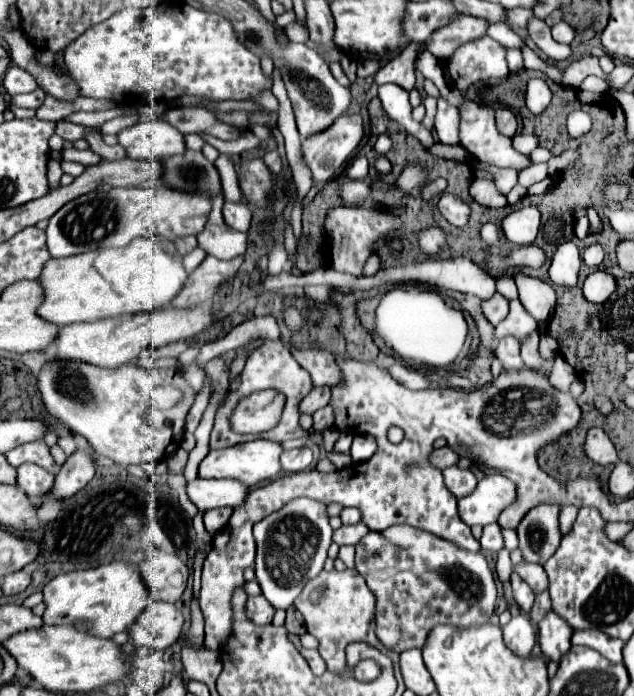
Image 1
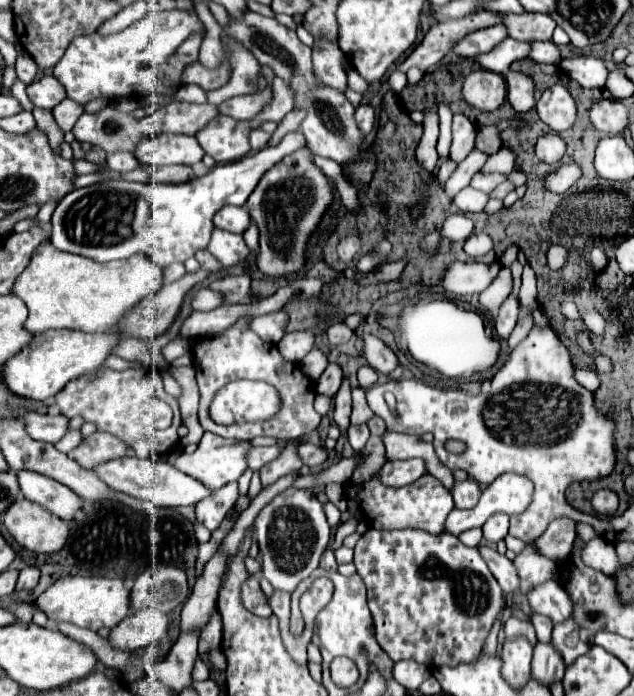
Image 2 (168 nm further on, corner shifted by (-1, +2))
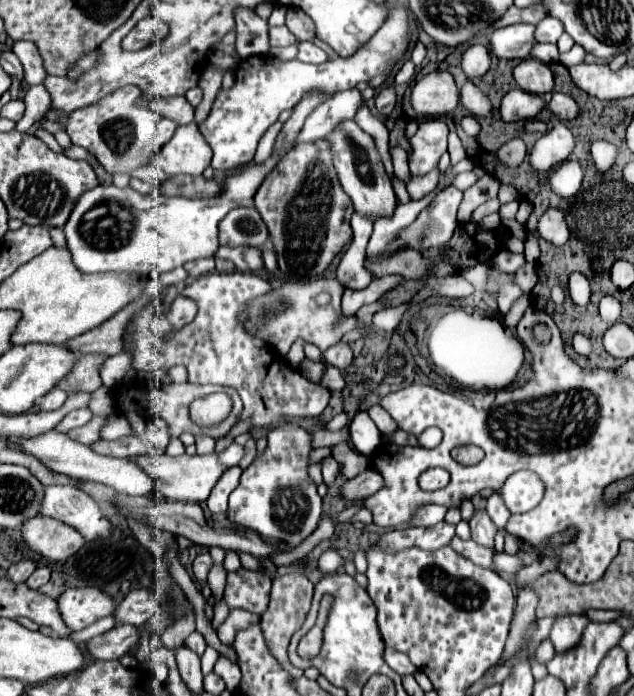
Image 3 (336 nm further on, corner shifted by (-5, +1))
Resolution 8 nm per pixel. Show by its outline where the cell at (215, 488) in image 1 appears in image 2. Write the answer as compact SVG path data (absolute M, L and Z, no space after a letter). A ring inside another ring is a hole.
M124 456L118 460L110 460L100 464L98 468L94 468L94 472L100 476L102 482L106 482L110 488L130 494L134 498L142 498L148 500L156 506L168 506L168 508L176 508L176 506L196 506L202 498L208 498L210 494L214 494L212 488L204 486L202 482L190 478L188 474L182 474L180 470L172 468L166 462L154 462L154 460L140 460L134 456Z

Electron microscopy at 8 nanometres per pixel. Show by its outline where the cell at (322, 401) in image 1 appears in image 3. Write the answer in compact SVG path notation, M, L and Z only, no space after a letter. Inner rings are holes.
M338 341L334 347L328 347L324 351L324 361L326 361L326 365L332 365L332 367L336 367L340 371L346 371L350 367L350 363L352 363L350 345L344 343L344 341Z

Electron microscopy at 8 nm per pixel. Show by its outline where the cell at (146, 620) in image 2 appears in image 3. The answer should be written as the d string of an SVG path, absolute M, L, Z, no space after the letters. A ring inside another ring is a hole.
M116 625L114 629L92 637L86 643L90 655L98 661L112 661L124 657L136 643L138 643L138 629L132 625Z

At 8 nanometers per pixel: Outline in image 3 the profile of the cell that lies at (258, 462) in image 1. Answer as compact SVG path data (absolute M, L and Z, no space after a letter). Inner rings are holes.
M226 435L222 439L218 439L216 445L216 453L210 457L170 457L170 455L158 455L158 457L132 457L134 463L138 463L138 467L142 467L142 471L146 471L152 479L160 481L160 485L156 485L154 493L160 493L164 499L170 501L188 501L188 503L204 503L208 499L214 487L214 483L218 481L218 477L222 475L222 471L226 469L226 465L222 465L218 461L218 453L232 443L232 435Z

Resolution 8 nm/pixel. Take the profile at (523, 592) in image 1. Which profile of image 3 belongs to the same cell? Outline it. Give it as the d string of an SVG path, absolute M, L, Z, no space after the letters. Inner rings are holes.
M454 537L450 541L450 547L454 547L454 551L458 551L462 557L470 559L472 563L480 565L480 567L488 567L488 569L494 569L492 565L492 557L494 557L494 551L488 549L488 547L482 547L478 543L474 543L472 539L470 541L462 541L460 537Z

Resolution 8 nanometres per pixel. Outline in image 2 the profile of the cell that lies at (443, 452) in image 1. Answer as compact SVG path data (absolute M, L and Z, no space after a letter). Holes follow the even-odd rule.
M406 458L386 462L382 466L380 478L388 486L406 486L410 482L416 482L424 474L426 474L426 462L422 458Z

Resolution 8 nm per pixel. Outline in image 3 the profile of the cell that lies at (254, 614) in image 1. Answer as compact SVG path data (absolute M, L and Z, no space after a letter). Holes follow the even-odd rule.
M240 567L228 573L224 587L224 601L230 609L246 609L262 615L268 607L272 581L262 571Z

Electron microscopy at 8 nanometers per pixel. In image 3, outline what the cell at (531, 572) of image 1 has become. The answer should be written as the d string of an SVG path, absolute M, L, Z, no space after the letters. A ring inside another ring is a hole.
M586 615L556 617L556 623L554 623L552 633L550 633L550 641L554 645L556 655L566 653L566 651L576 647L578 639L582 639L582 631L586 629L586 623L590 623Z

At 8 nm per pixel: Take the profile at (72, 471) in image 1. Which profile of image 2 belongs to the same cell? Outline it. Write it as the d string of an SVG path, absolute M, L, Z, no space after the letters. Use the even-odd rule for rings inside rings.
M94 432L92 436L84 438L78 448L68 452L68 456L86 470L92 470L94 466L98 466L98 462L106 462L110 458L122 458L126 454L128 446L118 438L114 438L112 434L104 432Z

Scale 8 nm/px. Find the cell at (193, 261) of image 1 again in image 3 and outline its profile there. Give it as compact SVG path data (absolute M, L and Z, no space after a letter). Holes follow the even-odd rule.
M210 257L210 259L196 259L196 261L190 261L190 263L184 265L184 269L188 271L190 277L200 277L200 275L212 273L212 271L214 271L214 257Z

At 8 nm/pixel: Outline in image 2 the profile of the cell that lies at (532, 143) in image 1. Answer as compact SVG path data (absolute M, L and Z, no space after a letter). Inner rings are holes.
M502 146L496 154L490 156L490 160L486 162L486 166L482 168L482 172L502 172L508 174L514 168L514 152L508 146Z

